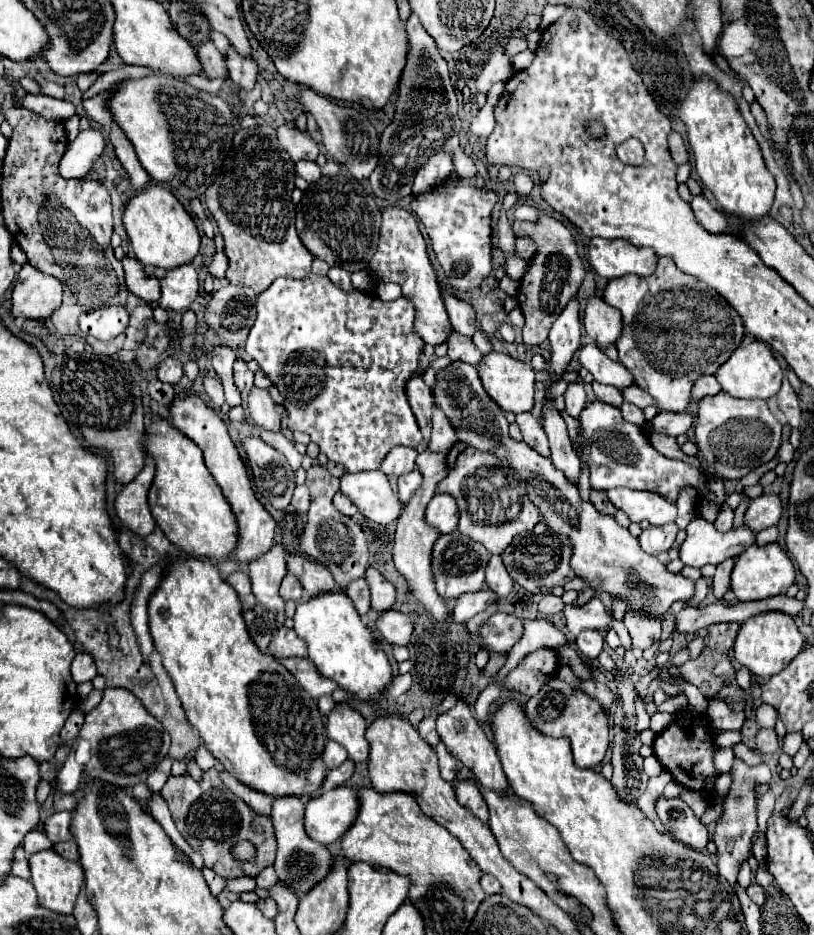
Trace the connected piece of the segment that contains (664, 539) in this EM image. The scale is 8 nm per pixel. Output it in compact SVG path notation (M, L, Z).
M666 524L666 526L648 526L646 530L642 530L642 534L638 536L640 546L650 552L650 554L660 554L672 548L674 540L676 540L676 532L678 526L676 524Z

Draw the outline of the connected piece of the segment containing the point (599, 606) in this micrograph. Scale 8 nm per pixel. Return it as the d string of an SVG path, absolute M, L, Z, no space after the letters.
M592 598L586 606L566 606L564 616L568 622L568 630L578 636L582 630L604 630L610 626L612 616L606 612L606 606L600 598Z

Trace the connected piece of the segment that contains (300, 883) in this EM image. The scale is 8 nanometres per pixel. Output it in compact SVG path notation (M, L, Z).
M296 796L274 798L272 824L274 824L274 834L276 834L276 846L278 846L274 870L278 876L278 882L286 884L296 894L310 892L310 888L314 888L314 884L318 884L324 876L328 876L328 872L334 864L334 856L336 856L328 846L318 844L318 842L310 840L310 836L306 836L302 812L304 812L304 804L300 802L300 798L296 798Z

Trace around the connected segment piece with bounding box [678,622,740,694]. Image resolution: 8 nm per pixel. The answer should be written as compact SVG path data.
M720 622L708 626L706 648L702 654L678 668L690 684L698 686L702 694L720 694L722 688L726 688L726 684L730 684L734 678L736 670L730 664L728 652L736 640L738 630L738 622Z

